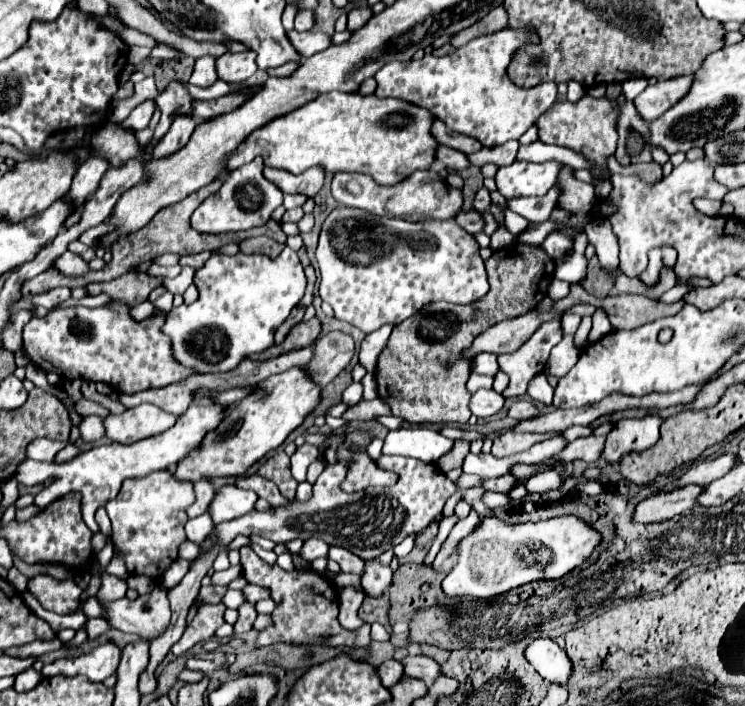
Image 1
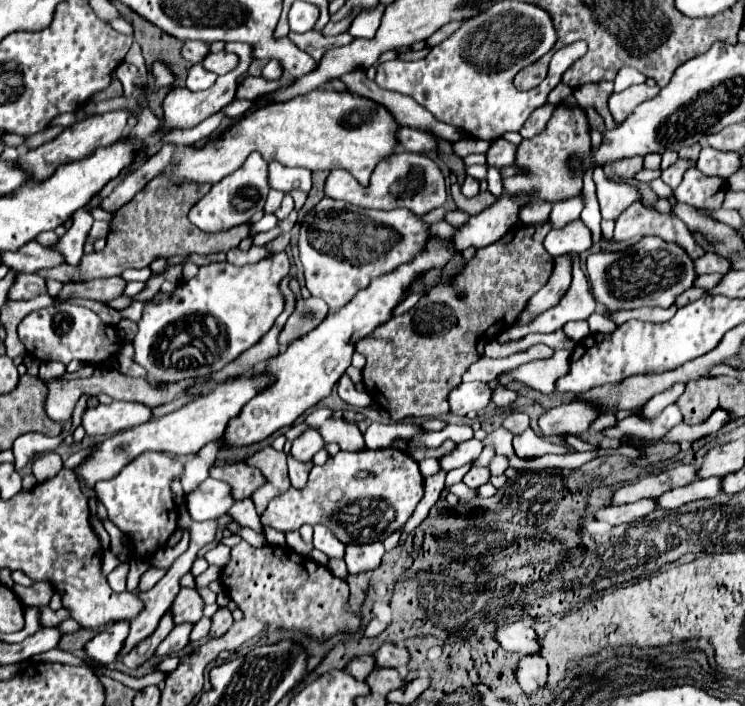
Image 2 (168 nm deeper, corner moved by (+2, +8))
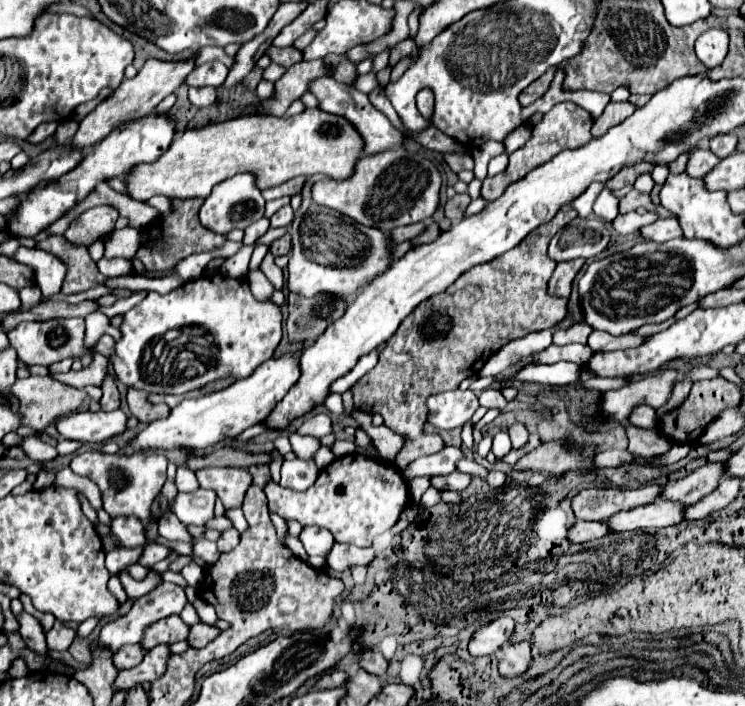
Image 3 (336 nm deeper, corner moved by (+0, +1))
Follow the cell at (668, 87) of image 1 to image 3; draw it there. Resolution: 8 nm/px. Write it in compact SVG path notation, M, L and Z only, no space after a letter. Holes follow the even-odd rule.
M610 102L604 110L604 114L600 118L594 120L592 126L592 136L604 136L612 126L624 122L628 116L632 116L632 112L636 110L636 106L632 102Z

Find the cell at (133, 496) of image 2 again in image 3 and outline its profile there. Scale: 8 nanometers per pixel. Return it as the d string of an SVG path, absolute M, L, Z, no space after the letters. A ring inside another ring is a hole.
M90 450L90 452L74 456L70 462L70 468L76 474L86 476L98 484L98 488L102 492L104 510L112 518L136 516L144 524L148 540L158 538L158 526L156 526L158 522L156 522L156 518L152 518L152 502L160 494L162 484L166 480L166 466L168 466L168 458L160 452L138 452L132 456L120 456L116 452L116 454L108 456L98 450Z

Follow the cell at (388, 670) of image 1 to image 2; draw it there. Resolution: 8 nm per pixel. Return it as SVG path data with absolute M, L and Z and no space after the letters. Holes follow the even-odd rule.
M360 655L360 657L354 657L348 665L346 665L346 671L354 677L354 679L358 679L358 681L364 681L364 677L374 669L376 665L374 665L374 661L372 661L372 657L370 655Z

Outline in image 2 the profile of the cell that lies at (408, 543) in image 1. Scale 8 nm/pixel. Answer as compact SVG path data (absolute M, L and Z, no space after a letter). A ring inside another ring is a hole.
M468 463L468 465L464 465L447 473L445 479L445 487L440 496L440 500L445 500L448 494L448 486L461 482L464 475L470 470L471 467L472 463Z

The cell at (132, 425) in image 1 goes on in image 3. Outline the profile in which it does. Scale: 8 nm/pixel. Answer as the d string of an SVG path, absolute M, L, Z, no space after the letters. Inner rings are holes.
M122 410L114 412L74 412L58 420L56 428L62 438L78 440L78 442L108 442L110 438L122 434L126 430L128 416Z

